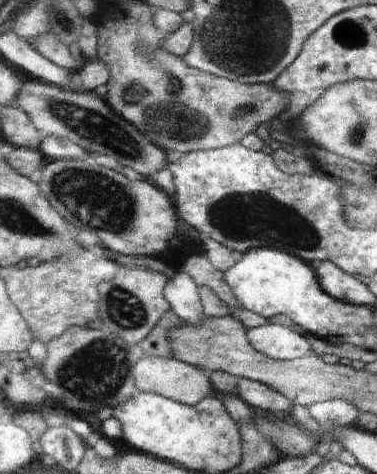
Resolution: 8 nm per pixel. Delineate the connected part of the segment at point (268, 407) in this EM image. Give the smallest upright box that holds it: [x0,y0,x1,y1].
[236,378,292,414]

